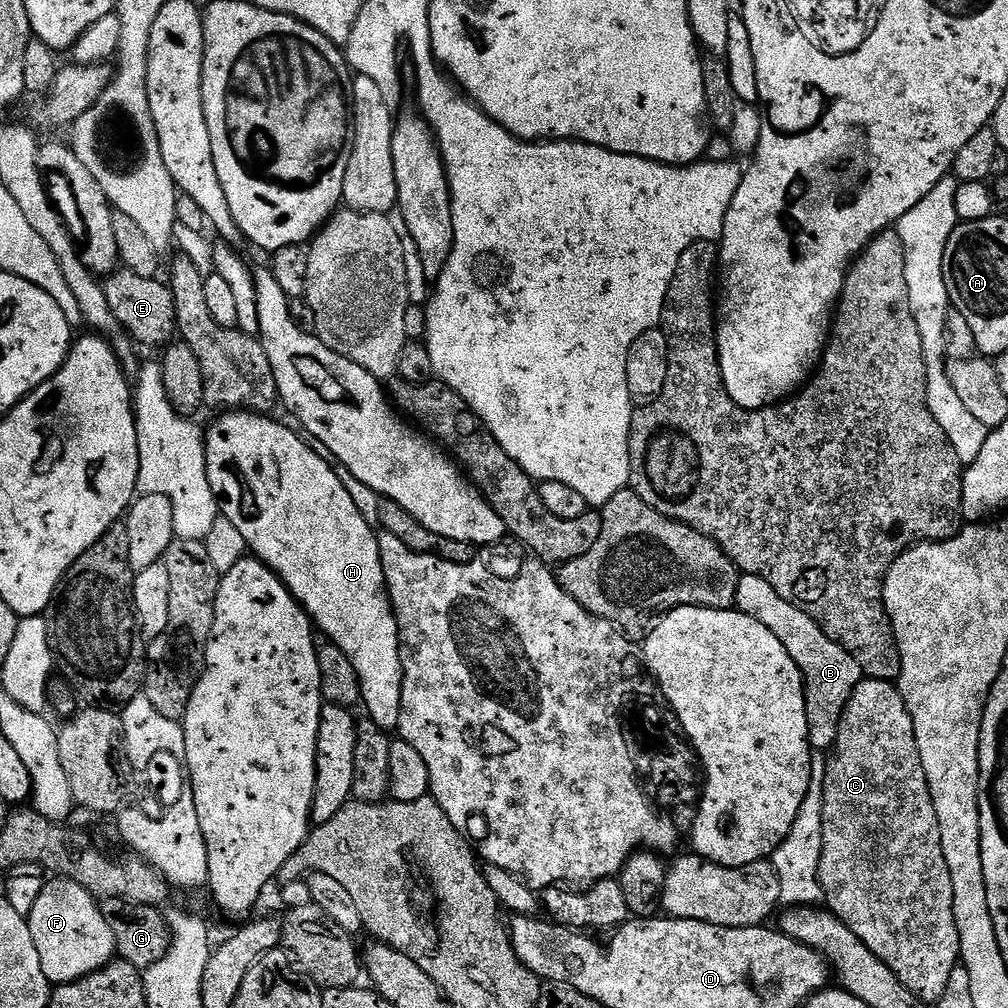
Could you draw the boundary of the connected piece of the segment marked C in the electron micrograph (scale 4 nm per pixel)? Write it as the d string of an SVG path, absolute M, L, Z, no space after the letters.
M863 679L854 690L846 710L842 714L842 722L838 730L838 738L834 751L826 760L826 778L824 779L824 801L822 802L822 858L820 859L820 885L824 891L827 911L839 918L843 924L850 926L862 942L879 960L910 990L910 994L923 1000L925 1005L939 1005L942 994L946 994L946 982L950 982L950 974L960 964L960 939L958 926L954 922L954 885L950 883L950 866L946 866L946 858L942 854L942 830L938 830L938 814L934 814L934 802L930 798L930 786L926 782L926 770L922 770L922 758L918 754L918 742L914 738L914 722L910 718L910 710L906 710L906 702L902 698L899 687L891 680Z

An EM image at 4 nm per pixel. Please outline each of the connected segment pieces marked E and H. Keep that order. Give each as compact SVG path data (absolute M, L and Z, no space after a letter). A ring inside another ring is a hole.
M120 270L109 275L103 285L106 302L110 302L114 318L118 318L124 331L137 345L145 344L148 348L160 350L177 335L174 294L165 281L163 284L156 276L142 278L142 274Z
M228 410L206 428L204 438L204 453L206 454L206 470L210 478L210 490L214 490L216 503L220 505L220 515L230 518L234 526L242 533L242 538L246 538L248 552L255 559L260 560L279 576L281 582L292 591L292 596L300 604L301 608L307 612L312 619L313 625L320 628L328 635L327 639L333 644L337 644L354 662L354 670L358 670L358 678L362 686L362 700L368 703L367 719L375 722L384 732L392 734L400 727L400 711L402 710L402 662L400 661L400 635L398 634L398 622L392 609L392 603L388 597L388 587L386 578L382 574L382 558L378 554L378 532L368 525L368 520L364 517L362 509L356 505L356 500L352 497L352 492L340 481L341 473L329 461L319 457L318 454L309 446L304 436L292 433L286 426L280 424L279 419L273 418L268 414L259 412L245 412L243 410Z

